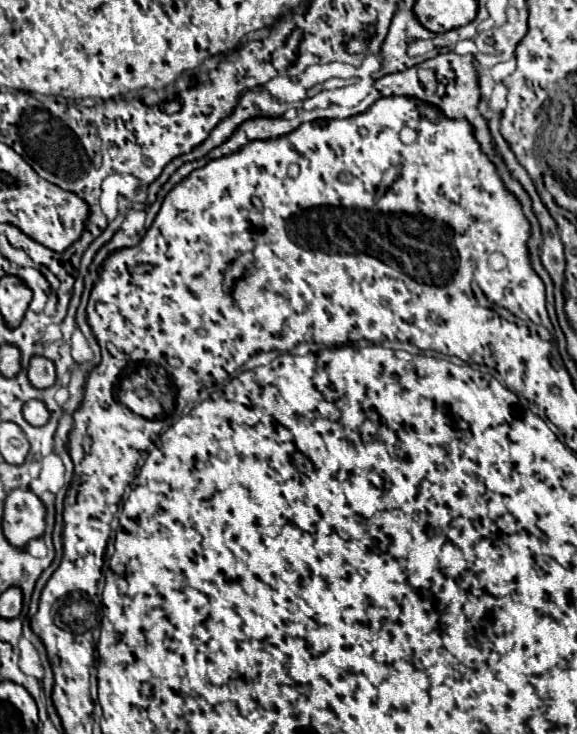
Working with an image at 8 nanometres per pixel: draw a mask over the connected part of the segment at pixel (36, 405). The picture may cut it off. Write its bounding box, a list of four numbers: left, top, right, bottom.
[23,399,49,427]

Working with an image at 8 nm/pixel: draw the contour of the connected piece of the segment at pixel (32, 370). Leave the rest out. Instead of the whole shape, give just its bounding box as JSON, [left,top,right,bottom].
[27,355,55,389]

